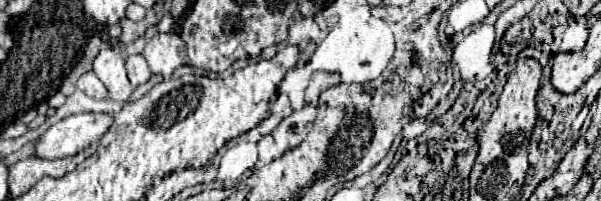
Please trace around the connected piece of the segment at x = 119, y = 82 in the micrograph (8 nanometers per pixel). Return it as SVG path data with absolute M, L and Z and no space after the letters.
M102 48L94 60L94 74L104 82L108 88L110 98L126 102L132 94L132 84L126 78L124 58L114 48Z

